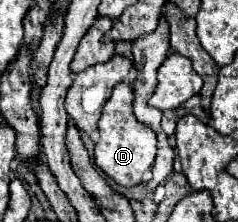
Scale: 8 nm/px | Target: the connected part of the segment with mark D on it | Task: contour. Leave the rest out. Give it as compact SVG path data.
M120 82L118 86L114 86L110 100L106 102L104 110L102 110L102 118L98 122L98 130L100 130L100 140L96 144L94 150L94 162L96 166L108 174L116 184L120 186L136 186L142 182L144 172L152 166L154 156L156 156L156 138L154 138L154 130L150 130L148 126L142 126L142 122L138 122L134 118L132 112L132 86Z

